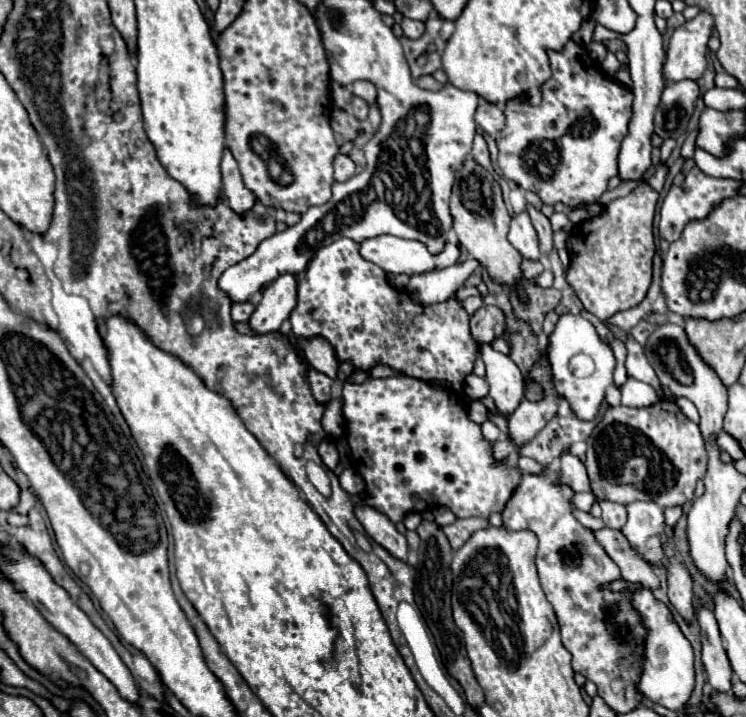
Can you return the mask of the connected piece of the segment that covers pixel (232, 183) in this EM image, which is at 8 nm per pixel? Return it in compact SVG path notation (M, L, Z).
M228 149L224 151L224 159L222 159L222 193L226 197L228 207L238 215L244 215L256 203L254 193L244 187L238 165L234 157L228 153Z

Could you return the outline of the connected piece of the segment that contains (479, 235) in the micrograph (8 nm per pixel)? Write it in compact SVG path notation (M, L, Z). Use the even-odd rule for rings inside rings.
M472 157L466 159L464 167L456 175L456 183L452 187L450 211L454 217L454 231L458 235L460 245L488 271L494 283L508 287L522 303L526 303L528 295L522 283L524 279L522 277L522 255L506 239L510 215L502 201L500 185L494 181L494 177L486 169L480 169L480 165L472 161Z

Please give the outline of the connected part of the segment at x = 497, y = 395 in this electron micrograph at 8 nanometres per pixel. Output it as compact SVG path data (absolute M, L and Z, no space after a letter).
M490 345L480 347L482 361L486 365L486 381L490 385L490 397L502 417L516 411L524 397L524 377L508 355L494 351Z

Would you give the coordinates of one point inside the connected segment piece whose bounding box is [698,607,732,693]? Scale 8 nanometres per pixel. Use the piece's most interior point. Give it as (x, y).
(718, 669)

